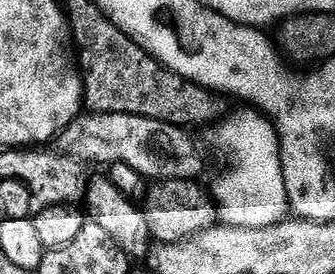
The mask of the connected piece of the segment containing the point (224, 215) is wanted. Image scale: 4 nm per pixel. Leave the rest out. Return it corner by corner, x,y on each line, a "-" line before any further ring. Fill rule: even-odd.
262,111
235,112
218,121
215,140
223,152
231,155
231,173
215,184
213,199
218,217
233,228
265,228
288,219
291,203
283,177
281,137

